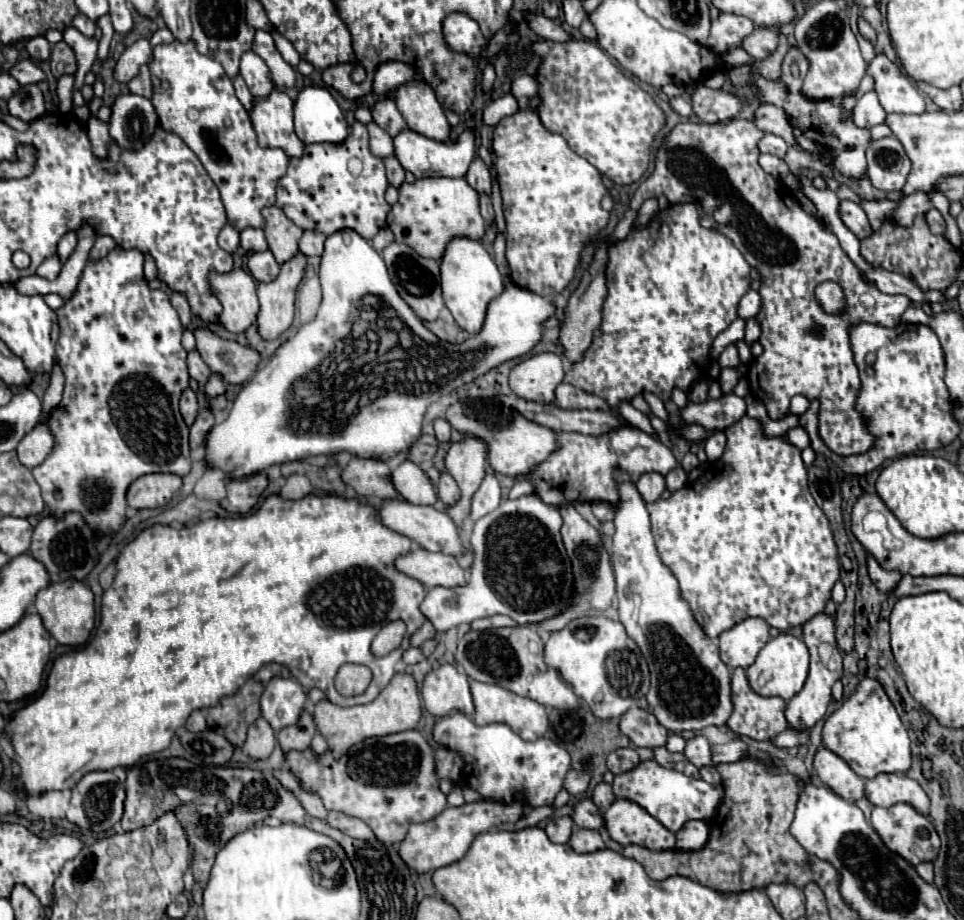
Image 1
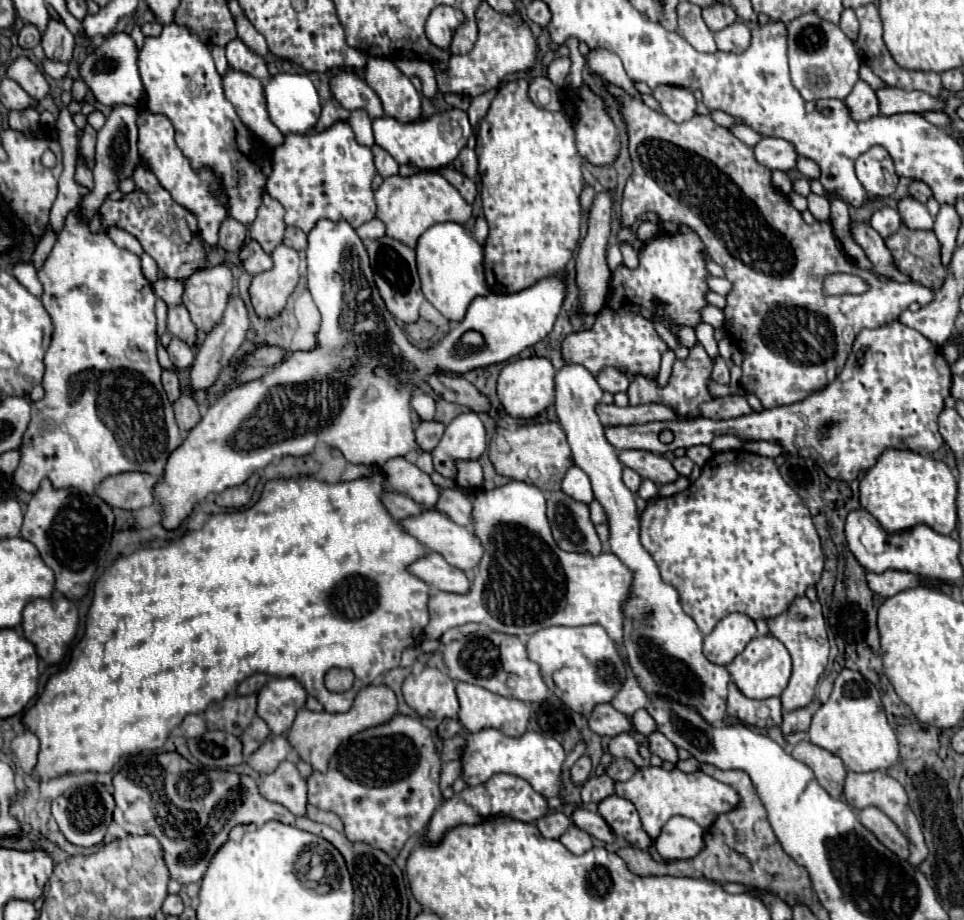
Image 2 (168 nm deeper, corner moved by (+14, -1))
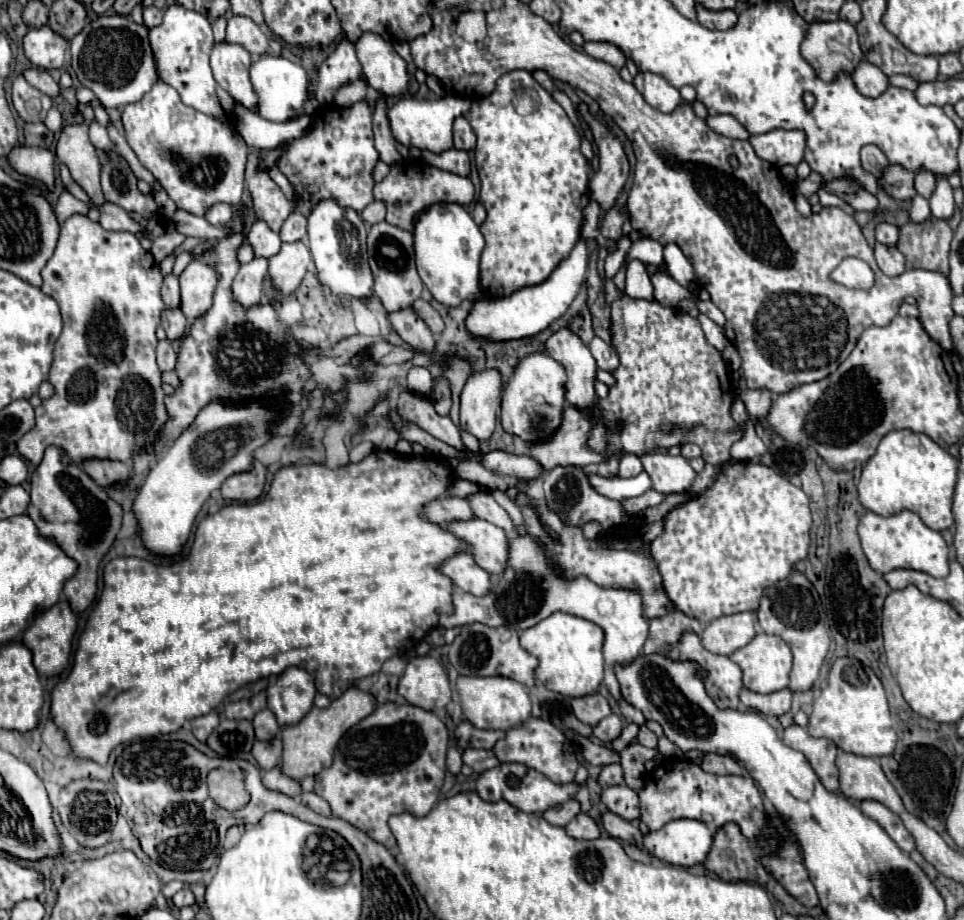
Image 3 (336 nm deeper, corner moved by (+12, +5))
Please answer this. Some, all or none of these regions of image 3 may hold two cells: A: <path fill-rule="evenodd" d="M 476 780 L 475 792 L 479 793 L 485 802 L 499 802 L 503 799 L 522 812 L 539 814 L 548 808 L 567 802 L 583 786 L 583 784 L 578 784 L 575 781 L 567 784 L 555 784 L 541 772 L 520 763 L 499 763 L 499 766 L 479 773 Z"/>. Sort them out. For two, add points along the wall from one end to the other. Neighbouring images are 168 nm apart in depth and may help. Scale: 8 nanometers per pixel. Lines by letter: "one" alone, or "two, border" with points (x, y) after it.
A: one

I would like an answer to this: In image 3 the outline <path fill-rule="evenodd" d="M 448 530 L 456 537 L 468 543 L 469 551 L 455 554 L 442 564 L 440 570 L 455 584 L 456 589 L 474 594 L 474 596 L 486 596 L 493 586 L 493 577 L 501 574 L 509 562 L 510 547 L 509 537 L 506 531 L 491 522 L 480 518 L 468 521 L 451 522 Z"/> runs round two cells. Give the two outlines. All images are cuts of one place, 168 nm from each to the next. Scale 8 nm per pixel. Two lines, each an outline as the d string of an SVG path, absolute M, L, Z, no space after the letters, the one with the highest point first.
M480 518L451 522L447 528L456 537L468 543L469 554L474 556L476 564L486 570L486 572L489 572L492 577L500 575L503 569L506 569L509 562L510 547L509 537L507 537L506 531L503 528L494 526L491 522L486 522L486 520Z
M469 551L455 554L442 564L440 570L452 580L456 589L474 596L486 596L493 586L491 574L476 564L474 556L469 554Z

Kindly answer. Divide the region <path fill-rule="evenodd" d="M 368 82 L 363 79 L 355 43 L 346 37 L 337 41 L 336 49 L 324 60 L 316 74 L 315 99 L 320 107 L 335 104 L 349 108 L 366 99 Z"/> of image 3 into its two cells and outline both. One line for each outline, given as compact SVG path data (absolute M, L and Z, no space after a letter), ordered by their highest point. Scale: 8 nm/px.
M346 37L337 41L336 49L324 60L316 74L315 99L320 107L333 104L334 92L351 80L363 79L355 43Z
M365 79L351 80L347 84L342 84L342 87L334 92L333 104L337 107L349 108L358 101L366 99L368 87Z

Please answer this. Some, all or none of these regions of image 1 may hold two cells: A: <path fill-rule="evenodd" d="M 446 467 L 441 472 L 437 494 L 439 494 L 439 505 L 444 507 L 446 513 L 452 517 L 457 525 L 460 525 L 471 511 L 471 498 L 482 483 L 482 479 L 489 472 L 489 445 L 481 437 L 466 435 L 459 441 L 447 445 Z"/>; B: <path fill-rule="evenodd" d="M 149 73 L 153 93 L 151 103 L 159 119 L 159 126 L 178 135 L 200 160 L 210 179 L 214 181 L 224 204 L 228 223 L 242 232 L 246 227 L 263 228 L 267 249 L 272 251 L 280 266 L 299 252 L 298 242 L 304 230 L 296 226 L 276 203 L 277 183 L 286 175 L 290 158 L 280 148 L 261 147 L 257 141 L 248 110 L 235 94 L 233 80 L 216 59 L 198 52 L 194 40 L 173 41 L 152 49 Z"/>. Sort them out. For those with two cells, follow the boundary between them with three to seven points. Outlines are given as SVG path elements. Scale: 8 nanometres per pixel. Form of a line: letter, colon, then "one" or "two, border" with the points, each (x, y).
A: two, border (443, 470), (454, 479), (460, 490), (460, 498), (454, 504), (444, 507)
B: two, border (274, 204), (267, 205), (260, 212), (263, 216), (264, 227)

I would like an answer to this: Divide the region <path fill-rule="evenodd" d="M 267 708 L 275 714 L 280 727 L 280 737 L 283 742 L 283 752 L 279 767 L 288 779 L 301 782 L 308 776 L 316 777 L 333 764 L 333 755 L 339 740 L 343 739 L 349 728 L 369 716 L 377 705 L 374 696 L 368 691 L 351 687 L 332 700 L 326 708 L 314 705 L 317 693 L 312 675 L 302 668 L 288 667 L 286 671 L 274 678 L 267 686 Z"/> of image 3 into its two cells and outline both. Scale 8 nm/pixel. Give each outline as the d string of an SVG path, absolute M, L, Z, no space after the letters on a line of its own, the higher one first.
M288 667L267 687L267 708L275 714L282 728L298 724L315 706L315 682L312 675L302 668Z
M351 687L342 696L332 700L327 708L313 706L298 724L283 727L280 731L283 752L279 765L282 773L288 779L300 783L303 778L316 777L323 768L329 768L333 764L333 755L339 740L344 738L349 728L369 716L375 705L377 702L370 692Z

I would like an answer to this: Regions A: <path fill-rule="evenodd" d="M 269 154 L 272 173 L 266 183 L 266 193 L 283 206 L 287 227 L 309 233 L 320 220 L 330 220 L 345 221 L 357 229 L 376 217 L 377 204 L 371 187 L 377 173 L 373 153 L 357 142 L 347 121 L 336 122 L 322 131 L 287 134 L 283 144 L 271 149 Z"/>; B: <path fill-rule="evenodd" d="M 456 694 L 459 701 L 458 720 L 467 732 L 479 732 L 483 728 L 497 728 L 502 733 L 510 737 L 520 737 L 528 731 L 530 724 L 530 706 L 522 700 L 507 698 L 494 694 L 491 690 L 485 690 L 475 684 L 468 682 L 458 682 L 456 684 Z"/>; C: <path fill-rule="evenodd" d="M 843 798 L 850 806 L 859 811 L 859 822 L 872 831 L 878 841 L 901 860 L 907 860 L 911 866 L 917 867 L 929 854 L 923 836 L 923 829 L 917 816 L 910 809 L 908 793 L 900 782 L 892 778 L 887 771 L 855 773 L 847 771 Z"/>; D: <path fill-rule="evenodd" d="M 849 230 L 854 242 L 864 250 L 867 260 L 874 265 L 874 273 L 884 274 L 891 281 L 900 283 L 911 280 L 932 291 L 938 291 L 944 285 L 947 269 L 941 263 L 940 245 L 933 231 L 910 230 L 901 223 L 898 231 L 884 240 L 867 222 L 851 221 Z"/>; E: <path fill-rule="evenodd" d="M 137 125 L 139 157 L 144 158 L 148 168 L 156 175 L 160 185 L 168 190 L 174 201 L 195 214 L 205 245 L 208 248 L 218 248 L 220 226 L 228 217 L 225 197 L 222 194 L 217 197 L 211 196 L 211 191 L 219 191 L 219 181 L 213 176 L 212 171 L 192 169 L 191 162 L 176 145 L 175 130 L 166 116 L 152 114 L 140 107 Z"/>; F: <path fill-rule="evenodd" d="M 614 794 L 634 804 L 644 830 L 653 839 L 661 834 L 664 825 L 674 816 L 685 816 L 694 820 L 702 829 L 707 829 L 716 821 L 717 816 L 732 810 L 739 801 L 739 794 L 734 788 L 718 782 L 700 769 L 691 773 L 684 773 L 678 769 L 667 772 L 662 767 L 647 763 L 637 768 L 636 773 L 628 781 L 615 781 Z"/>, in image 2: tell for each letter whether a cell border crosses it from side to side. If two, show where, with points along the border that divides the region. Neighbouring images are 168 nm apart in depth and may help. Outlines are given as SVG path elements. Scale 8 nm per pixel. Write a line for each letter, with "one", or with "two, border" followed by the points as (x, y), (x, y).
A: one
B: one
C: two, border (859, 811), (867, 805), (878, 807), (905, 836), (909, 850), (907, 859)
D: two, border (884, 240), (885, 246), (891, 255), (892, 264), (910, 279)
E: one
F: one

